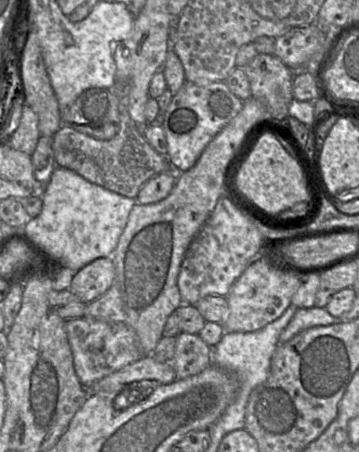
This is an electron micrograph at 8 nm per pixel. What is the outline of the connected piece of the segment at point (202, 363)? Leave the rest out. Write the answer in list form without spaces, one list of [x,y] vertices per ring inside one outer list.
[[[181,332],[176,337],[175,354],[168,363],[173,367],[176,373],[176,379],[185,379],[197,375],[212,364],[212,350],[198,334],[189,334]]]

